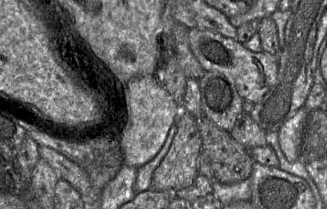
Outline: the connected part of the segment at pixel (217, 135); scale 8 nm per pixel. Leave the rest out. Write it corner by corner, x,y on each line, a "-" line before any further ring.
204,113
196,118
196,124
202,138
202,151
208,155
211,161
214,179
225,184
248,179
255,162
250,151
233,139
230,132
216,126

